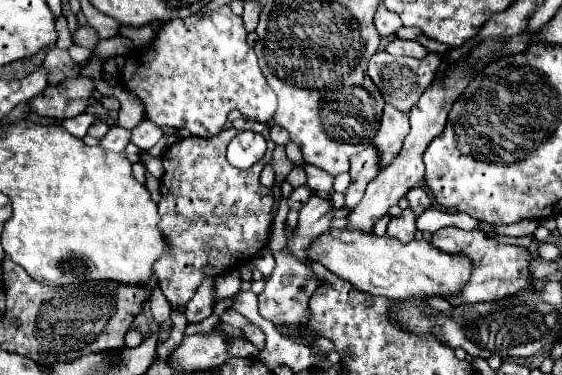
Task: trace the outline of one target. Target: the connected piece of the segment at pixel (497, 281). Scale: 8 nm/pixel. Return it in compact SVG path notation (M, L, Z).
M456 226L440 228L432 234L432 246L440 252L448 252L452 256L464 254L472 264L472 276L468 284L464 284L464 290L458 296L446 298L452 306L458 304L476 304L476 302L494 302L502 300L504 296L514 296L516 292L524 288L532 288L532 274L530 274L530 262L536 260L536 256L528 248L518 246L506 246L496 242L494 238L484 236L482 232L466 232Z

